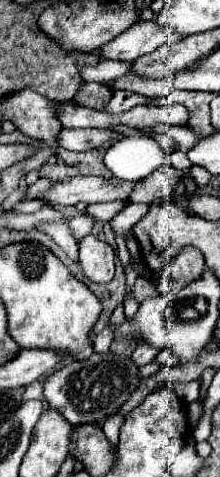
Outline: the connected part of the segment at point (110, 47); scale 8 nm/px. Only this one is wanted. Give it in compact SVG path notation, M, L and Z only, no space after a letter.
M157 19L141 21L121 33L117 39L109 41L101 47L103 59L119 59L119 61L135 61L141 55L153 53L165 43L181 41L185 35L177 35L177 31L169 31L169 27L157 27Z

